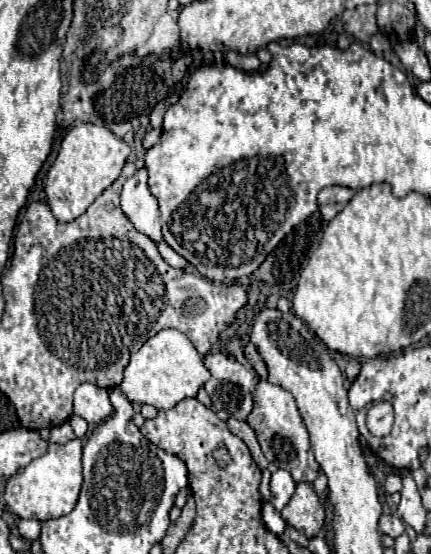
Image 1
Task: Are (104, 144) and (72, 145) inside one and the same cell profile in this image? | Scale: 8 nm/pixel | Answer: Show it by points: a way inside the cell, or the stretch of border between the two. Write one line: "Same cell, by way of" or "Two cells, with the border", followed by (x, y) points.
Same cell, by way of (88, 139)

